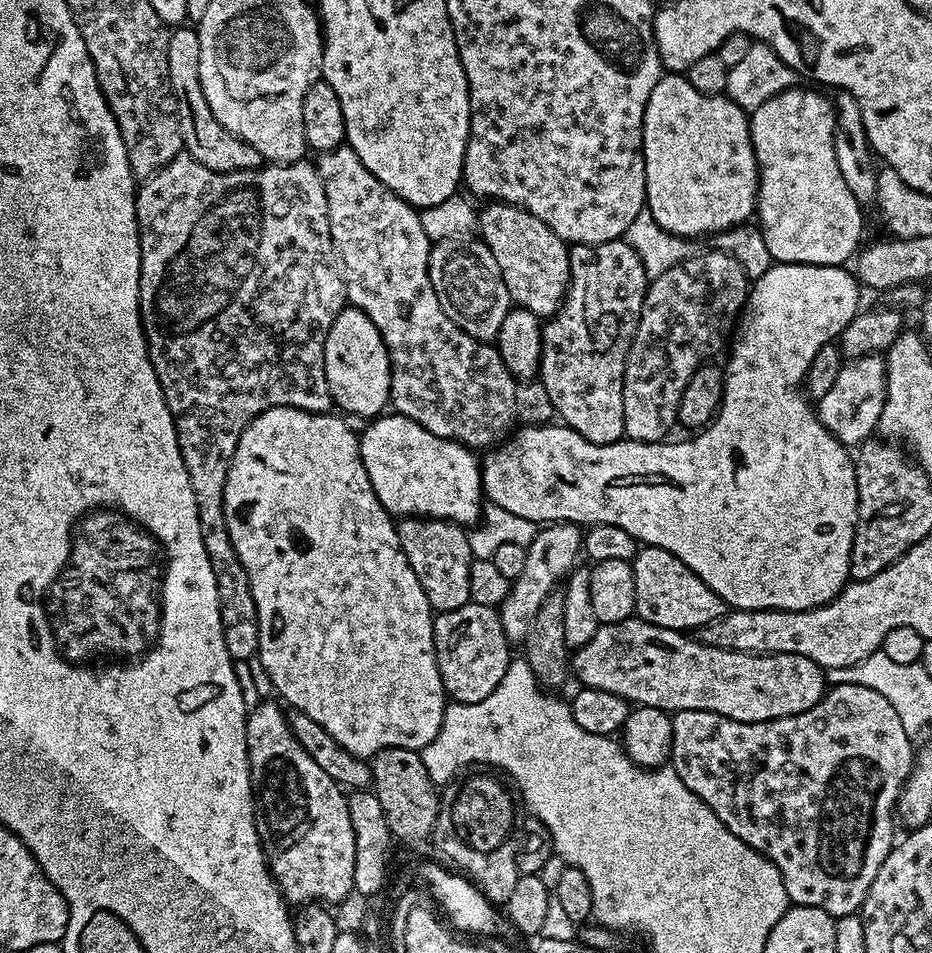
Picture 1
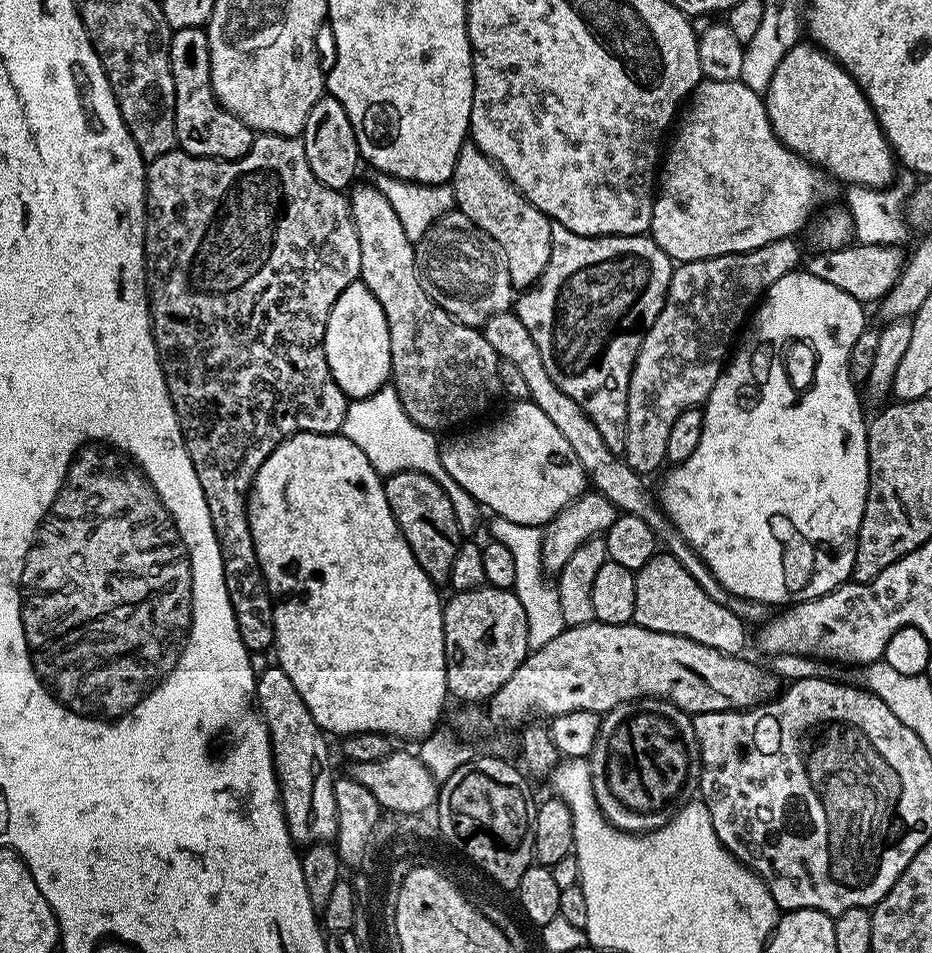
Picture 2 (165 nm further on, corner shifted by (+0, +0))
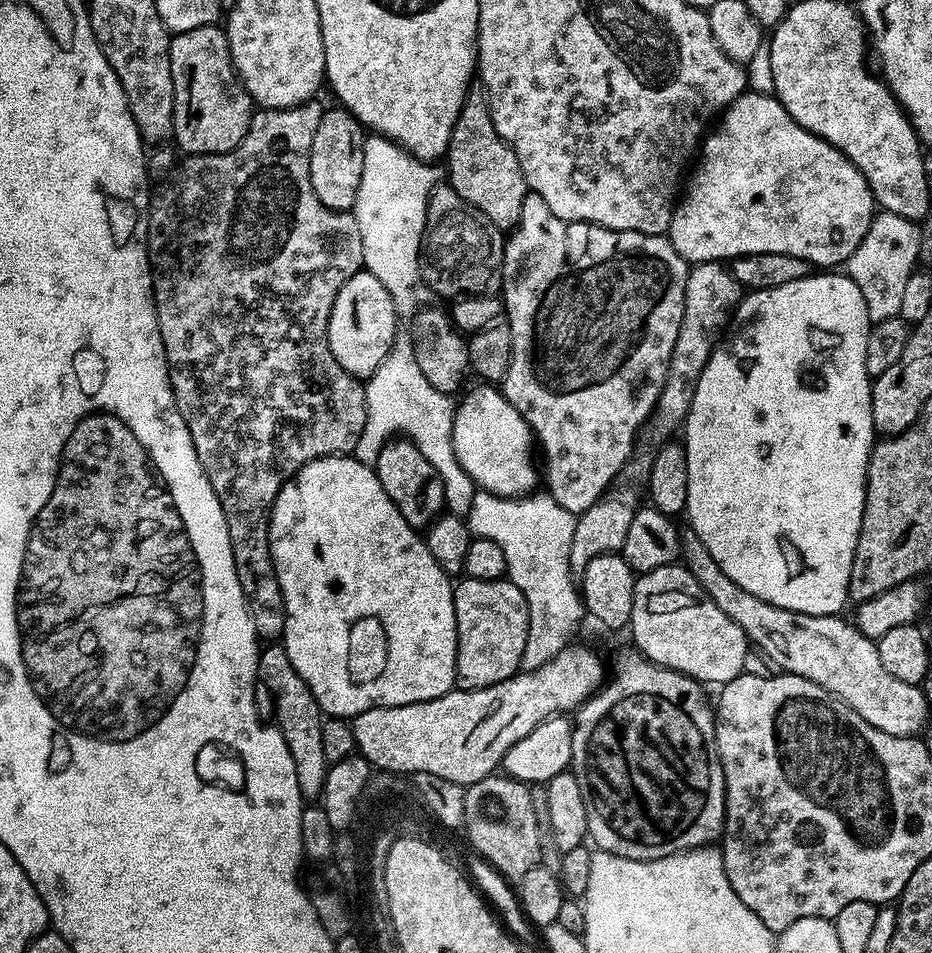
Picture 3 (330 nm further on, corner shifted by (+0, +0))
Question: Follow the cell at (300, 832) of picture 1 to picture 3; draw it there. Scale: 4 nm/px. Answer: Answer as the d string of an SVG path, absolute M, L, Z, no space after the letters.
M272 642L259 649L260 657L256 663L256 674L261 685L268 687L268 692L272 695L272 704L276 707L275 727L280 729L282 738L286 738L286 746L290 750L290 758L294 758L294 774L298 774L298 786L300 794L305 798L316 798L323 793L324 779L330 767L328 761L322 754L322 713L320 704L314 698L310 686L294 670L294 662L286 654L283 643Z

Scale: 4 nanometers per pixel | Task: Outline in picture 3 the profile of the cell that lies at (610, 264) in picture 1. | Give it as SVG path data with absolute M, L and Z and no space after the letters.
M529 192L528 197L522 202L522 214L518 214L518 222L516 227L511 229L510 235L504 242L504 278L502 287L502 312L509 324L510 338L512 339L512 353L510 354L509 369L502 381L502 391L504 396L510 402L510 406L514 406L514 410L518 410L518 414L522 414L524 421L532 427L532 435L535 443L544 451L544 464L542 460L542 480L546 485L548 495L554 498L554 502L558 502L558 506L562 506L562 510L570 510L573 514L584 512L590 506L594 506L594 502L598 502L605 492L613 487L614 481L619 477L620 471L624 464L627 463L634 455L636 444L636 431L640 427L644 428L649 423L649 417L656 408L656 400L663 389L664 380L667 378L668 364L671 362L672 351L678 339L678 332L682 325L683 302L686 299L686 284L689 274L690 265L684 260L678 250L674 250L674 246L664 236L647 236L646 234L638 234L637 232L615 232L609 228L600 228L597 224L586 224L583 222L569 222L558 218L558 214L554 214L554 210L550 210L550 206L546 206L546 202L542 202L542 198L537 192Z

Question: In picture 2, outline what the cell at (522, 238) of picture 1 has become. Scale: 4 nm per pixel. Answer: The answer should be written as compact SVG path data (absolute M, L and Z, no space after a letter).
M466 142L462 146L450 183L454 189L455 207L459 212L466 214L474 226L490 234L490 238L502 246L513 289L531 288L542 270L546 270L546 262L550 262L553 221L542 214L542 210L534 207L514 187L507 174L490 157L482 154L474 143Z

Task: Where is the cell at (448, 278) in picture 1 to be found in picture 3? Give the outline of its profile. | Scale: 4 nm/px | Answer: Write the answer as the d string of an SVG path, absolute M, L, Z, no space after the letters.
M438 186L430 194L428 199L428 209L426 210L426 226L424 233L420 239L420 278L427 285L429 291L433 295L459 297L463 294L471 295L495 295L503 287L504 278L504 242L506 236L501 229L494 226L494 222L490 222L490 218L486 218L486 214L482 214L482 210L478 210L474 206L470 206L470 202L466 202L466 198L462 198L450 186Z

